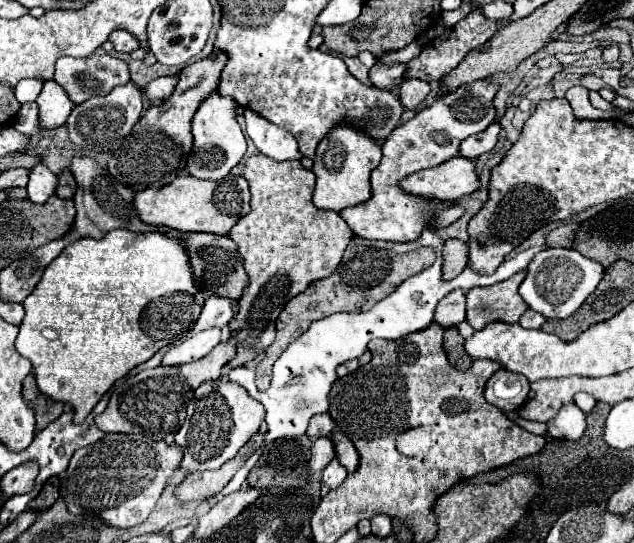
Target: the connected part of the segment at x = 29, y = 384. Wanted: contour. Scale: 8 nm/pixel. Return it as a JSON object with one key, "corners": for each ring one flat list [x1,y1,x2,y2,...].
{"corners":[[33,372,27,374,27,378,23,380,23,400,35,410,37,430,43,430,47,424,51,424,55,418,59,418,65,408,61,402,55,402,37,390]]}

